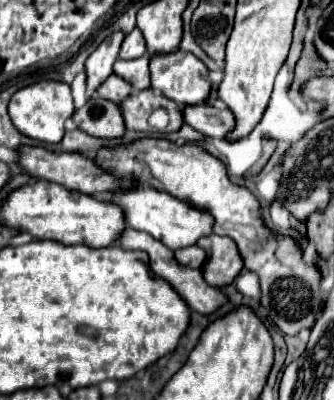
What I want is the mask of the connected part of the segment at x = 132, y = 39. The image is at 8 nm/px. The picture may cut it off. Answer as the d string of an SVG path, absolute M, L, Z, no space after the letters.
M134 28L132 32L126 34L122 48L120 48L120 58L124 60L132 60L132 58L140 58L146 54L148 48L144 48L144 36L140 32L140 28Z

